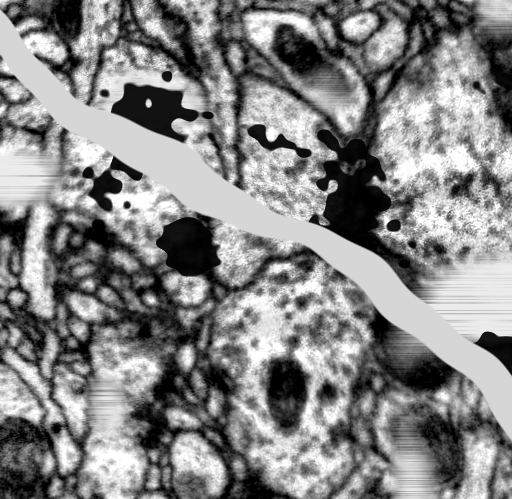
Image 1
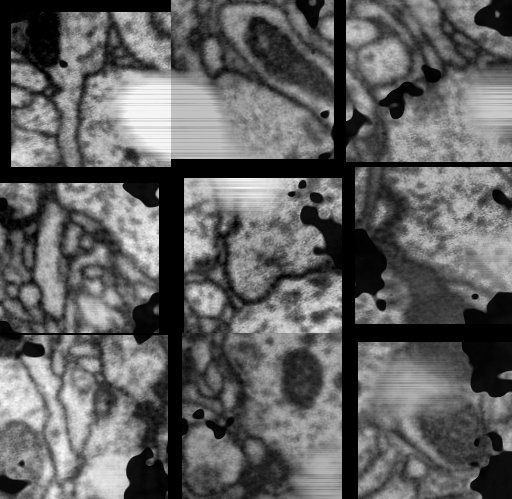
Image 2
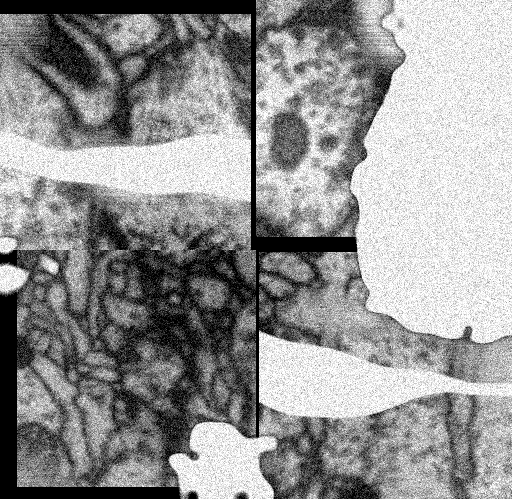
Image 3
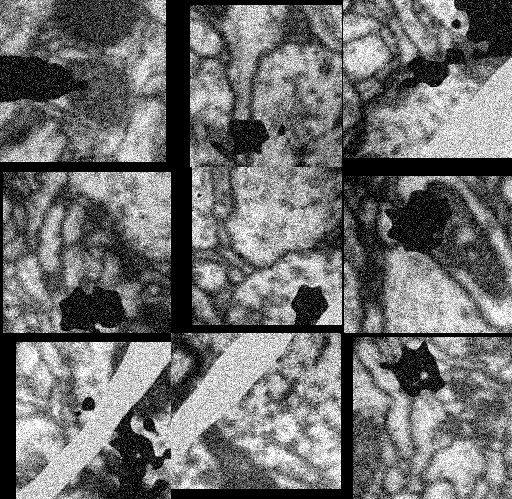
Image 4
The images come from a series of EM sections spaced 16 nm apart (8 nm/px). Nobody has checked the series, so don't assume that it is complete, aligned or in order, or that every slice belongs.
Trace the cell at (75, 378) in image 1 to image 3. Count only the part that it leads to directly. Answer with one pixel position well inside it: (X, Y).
(96, 399)

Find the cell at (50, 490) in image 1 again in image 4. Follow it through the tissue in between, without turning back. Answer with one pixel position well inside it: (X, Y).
(395, 480)

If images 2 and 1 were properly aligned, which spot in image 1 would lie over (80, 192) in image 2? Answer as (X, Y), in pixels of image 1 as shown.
(75, 189)

